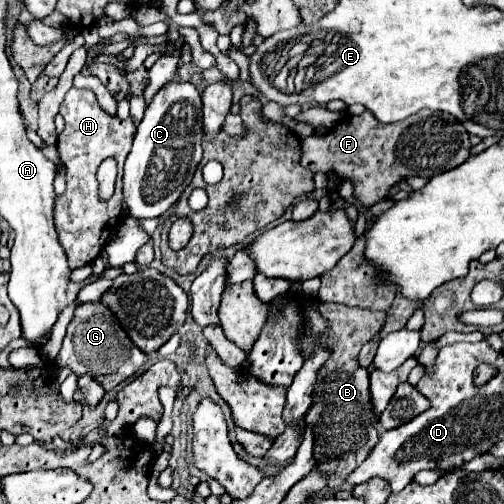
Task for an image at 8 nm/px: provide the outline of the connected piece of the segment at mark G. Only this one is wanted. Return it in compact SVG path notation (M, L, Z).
M88 302L76 308L72 322L68 324L68 332L58 354L58 364L62 368L70 368L78 376L90 374L106 392L110 392L120 382L134 376L142 368L146 358L148 356L130 342L130 338L120 328L118 320L114 320L110 310L98 306L98 302Z

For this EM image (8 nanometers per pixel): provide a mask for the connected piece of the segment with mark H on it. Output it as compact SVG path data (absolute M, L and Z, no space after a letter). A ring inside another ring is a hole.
M70 88L64 102L60 104L60 114L64 116L64 130L58 136L58 152L62 162L66 164L66 192L54 202L54 224L56 232L60 232L60 246L68 256L70 268L80 268L90 264L104 244L112 238L116 226L124 218L122 204L122 166L130 152L132 138L136 132L136 124L132 116L126 120L104 112L90 90ZM114 156L118 162L118 180L116 192L110 200L100 198L96 170L104 158Z

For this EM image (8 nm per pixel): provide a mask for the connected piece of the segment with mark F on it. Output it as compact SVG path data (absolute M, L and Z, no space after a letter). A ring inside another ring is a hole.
M364 110L360 116L342 118L328 134L308 136L300 140L300 164L312 172L336 172L354 182L354 194L360 204L372 206L386 198L390 186L406 176L432 178L440 172L456 168L470 156L470 140L466 128L446 112L420 110L418 114L398 122L382 124Z

